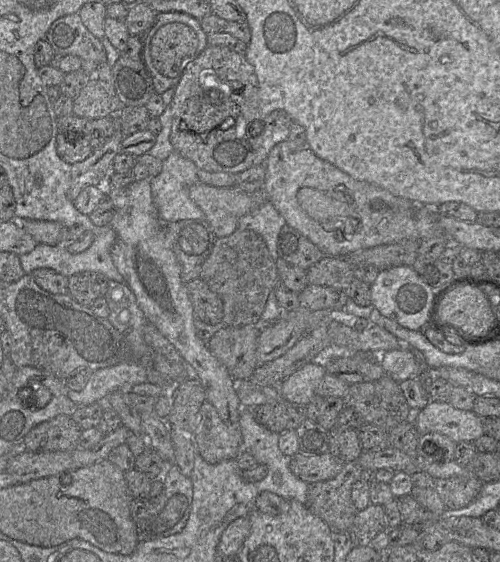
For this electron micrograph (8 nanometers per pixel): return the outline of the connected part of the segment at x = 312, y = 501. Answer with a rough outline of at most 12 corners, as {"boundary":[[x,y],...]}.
{"boundary":[[358,460],[310,484],[306,506],[332,532],[348,533],[359,510]]}

